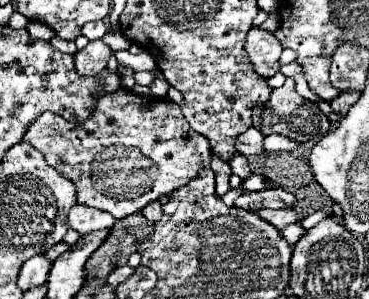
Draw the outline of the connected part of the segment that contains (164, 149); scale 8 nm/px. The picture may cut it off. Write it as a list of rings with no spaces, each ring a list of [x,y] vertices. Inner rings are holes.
[[[119,89],[97,101],[97,107],[81,125],[73,125],[49,111],[41,113],[25,131],[25,143],[31,143],[45,155],[45,161],[55,167],[63,177],[71,179],[77,187],[77,203],[109,211],[115,219],[141,211],[147,203],[163,195],[171,195],[177,187],[187,185],[203,167],[211,163],[209,141],[195,133],[185,121],[181,107],[169,99],[143,97],[129,89]]]

